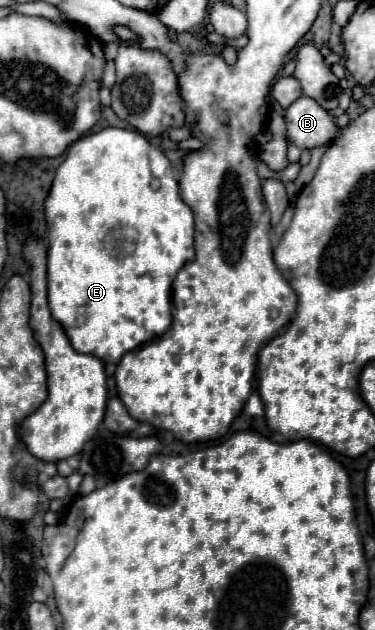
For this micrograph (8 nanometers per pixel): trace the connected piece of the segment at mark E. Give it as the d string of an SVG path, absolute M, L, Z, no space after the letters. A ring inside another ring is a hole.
M107 127L97 133L89 133L75 141L65 161L57 167L53 185L49 189L49 195L45 199L45 221L47 221L47 281L49 281L49 309L51 317L61 323L65 329L71 345L79 353L95 355L103 363L117 363L127 351L163 335L171 327L171 283L177 275L177 271L187 263L193 261L195 249L193 249L193 213L183 203L179 195L179 185L173 175L173 167L169 159L135 129L117 129Z

